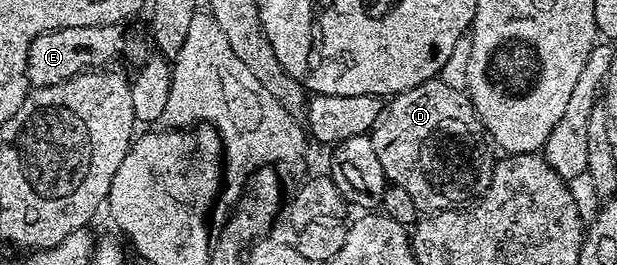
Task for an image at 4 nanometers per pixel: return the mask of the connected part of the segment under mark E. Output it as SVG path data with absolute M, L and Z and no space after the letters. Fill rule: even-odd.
M124 23L107 26L71 26L39 34L31 42L27 50L27 66L25 73L33 88L55 86L59 82L67 82L81 72L109 66L116 56L126 56L129 60L142 59L145 44L133 32L125 29Z

